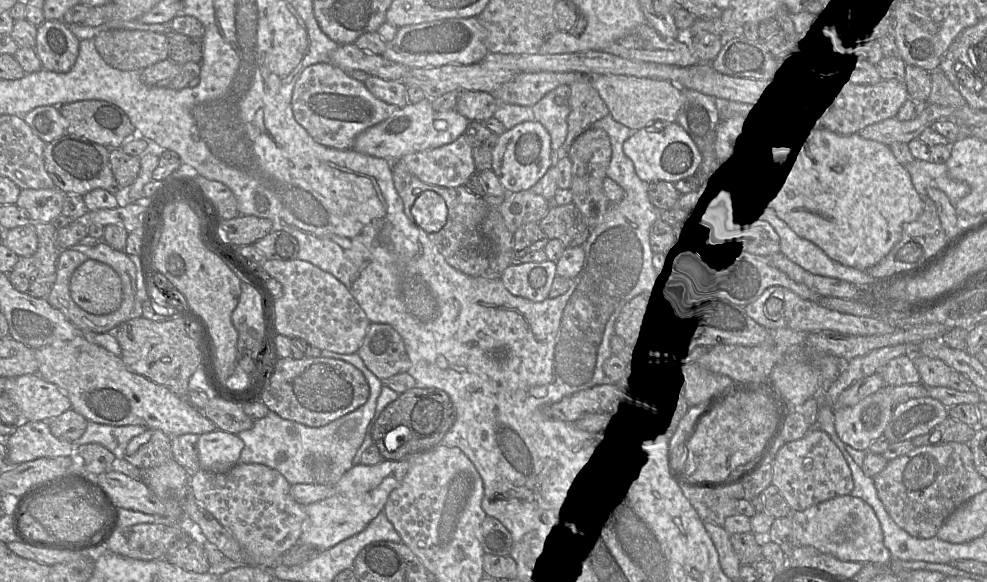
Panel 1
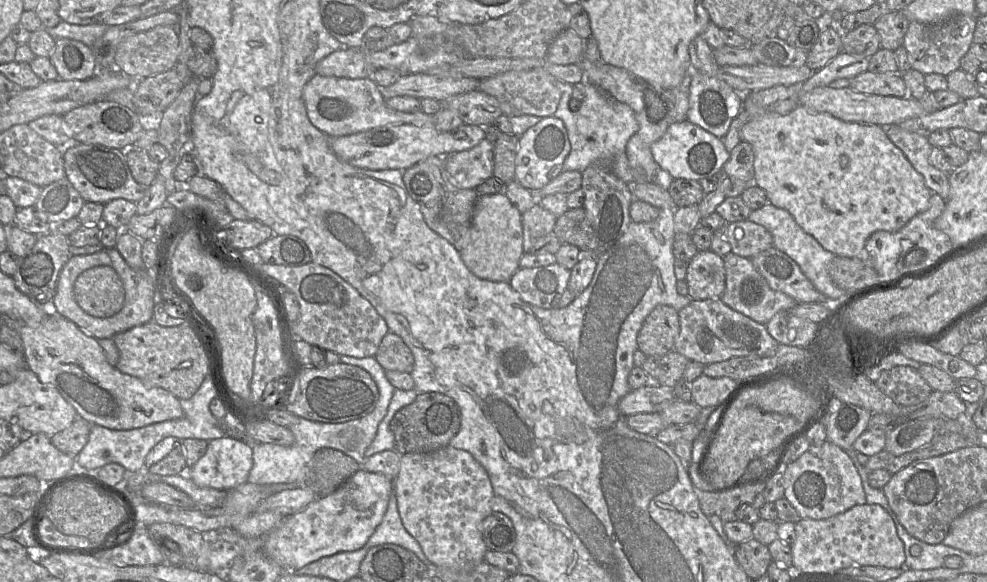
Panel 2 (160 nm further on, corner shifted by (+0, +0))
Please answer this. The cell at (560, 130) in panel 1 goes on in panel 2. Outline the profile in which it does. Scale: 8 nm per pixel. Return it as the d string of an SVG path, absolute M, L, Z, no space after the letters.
M585 79L581 83L585 88L585 95L579 110L572 112L569 109L568 104L572 99L574 85L565 83L559 105L554 113L554 117L563 121L571 144L570 153L563 163L563 171L582 173L594 163L608 163L610 170L621 179L616 171L616 166L623 156L625 162L629 165L626 146L629 139L639 130L635 114L627 104L617 101Z

